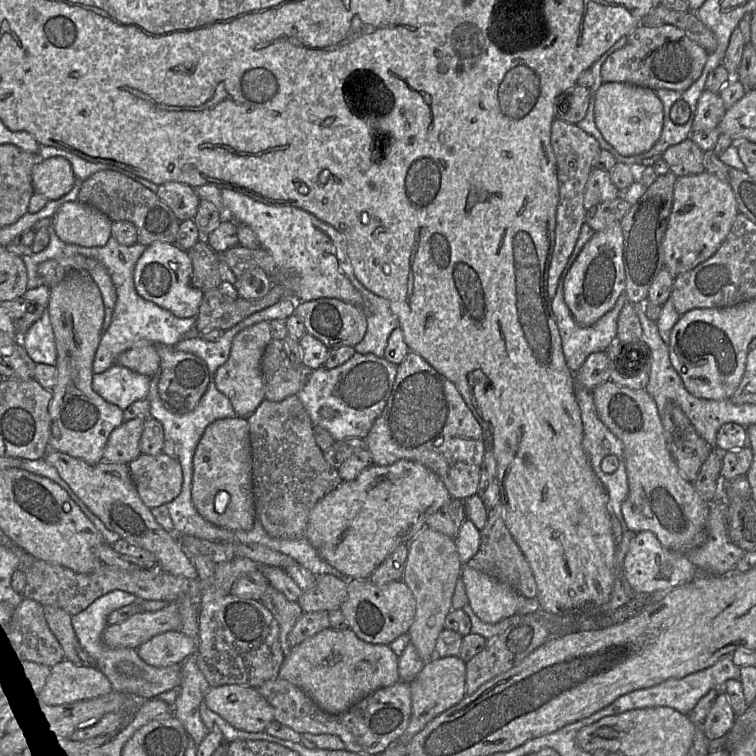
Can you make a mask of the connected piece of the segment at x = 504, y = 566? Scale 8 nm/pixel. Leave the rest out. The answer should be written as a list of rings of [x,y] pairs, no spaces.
[[[500,501],[491,509],[488,509],[487,523],[480,534],[479,550],[464,566],[479,570],[510,585],[528,600],[536,600],[537,584],[532,569],[505,525]]]

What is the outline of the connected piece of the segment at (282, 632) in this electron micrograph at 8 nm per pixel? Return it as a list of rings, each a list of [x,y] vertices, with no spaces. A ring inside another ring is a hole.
[[[268,586],[260,602],[271,612],[279,626],[280,646],[285,656],[291,651],[288,642],[288,635],[292,631],[303,610],[298,602],[291,602],[276,590],[273,586]]]

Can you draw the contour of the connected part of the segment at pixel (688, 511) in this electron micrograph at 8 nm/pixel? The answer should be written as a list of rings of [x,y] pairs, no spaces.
[[[610,380],[592,392],[599,419],[624,446],[628,496],[621,508],[626,528],[635,533],[650,531],[664,547],[679,553],[701,546],[706,539],[709,503],[700,498],[671,457],[653,398],[645,390],[632,390]]]

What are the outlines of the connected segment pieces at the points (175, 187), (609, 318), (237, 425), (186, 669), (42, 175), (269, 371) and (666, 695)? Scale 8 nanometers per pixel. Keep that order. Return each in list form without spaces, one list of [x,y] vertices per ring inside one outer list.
[[[173,181],[158,186],[157,196],[171,208],[180,221],[195,217],[200,197],[193,187]]]
[[[584,222],[581,227],[578,239],[574,246],[574,249],[565,265],[565,268],[560,276],[559,284],[557,287],[557,291],[555,296],[551,299],[551,310],[555,317],[557,327],[559,330],[559,334],[562,341],[562,350],[565,357],[565,362],[570,371],[573,373],[577,372],[580,367],[585,362],[586,358],[594,353],[594,352],[602,352],[606,351],[611,344],[612,340],[616,337],[617,334],[617,320],[619,313],[623,306],[628,302],[627,296],[621,294],[614,307],[605,313],[599,320],[597,320],[594,324],[588,327],[580,326],[573,318],[569,308],[565,304],[564,295],[563,295],[563,282],[564,279],[576,260],[578,254],[580,253],[583,246],[590,240],[590,238],[594,235],[594,231]]]
[[[239,416],[207,426],[193,456],[191,497],[199,514],[211,524],[249,531],[256,520],[249,424]]]
[[[198,650],[181,664],[179,695],[172,713],[184,726],[197,747],[210,732],[200,717],[200,704],[211,687],[198,666]]]
[[[56,156],[39,159],[31,171],[34,192],[44,195],[49,201],[66,195],[74,187],[76,178],[70,162],[64,157]]]
[[[272,339],[261,359],[265,399],[279,402],[296,395],[305,386],[309,372],[302,364],[294,366],[287,357],[283,341]]]
[[[731,654],[723,656],[714,665],[689,674],[679,679],[668,679],[662,683],[647,689],[641,689],[630,692],[617,698],[613,703],[607,707],[595,712],[591,716],[582,720],[573,722],[550,734],[560,734],[565,727],[575,729],[578,732],[580,729],[593,724],[600,719],[608,716],[618,715],[627,711],[655,707],[670,707],[682,714],[689,715],[702,697],[704,697],[711,689],[722,690],[722,687],[729,679],[739,679],[741,667],[733,664]]]

